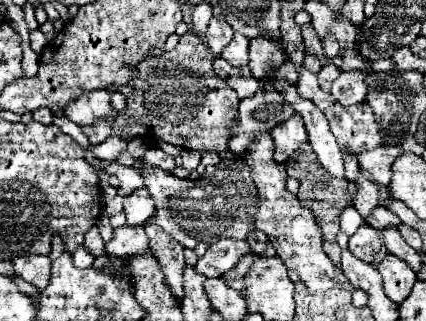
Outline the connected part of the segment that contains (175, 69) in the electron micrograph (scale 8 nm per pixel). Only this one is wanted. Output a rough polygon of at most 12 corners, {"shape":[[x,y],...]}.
{"shape":[[195,32],[137,64],[83,134],[225,152],[237,92]]}

